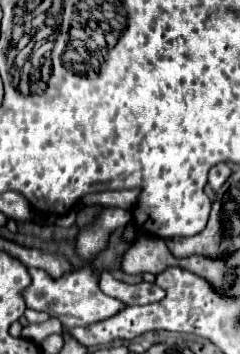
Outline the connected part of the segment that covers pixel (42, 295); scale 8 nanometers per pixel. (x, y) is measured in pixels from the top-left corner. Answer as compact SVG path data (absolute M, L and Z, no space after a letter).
M29 268L29 274L33 278L31 286L25 290L25 302L27 308L33 308L37 312L47 312L51 316L57 316L65 330L75 328L75 326L89 326L93 322L105 320L115 316L121 308L125 308L119 300L105 296L99 286L97 286L97 272L93 268L79 268L77 272L65 274L57 280L53 280L45 270Z

